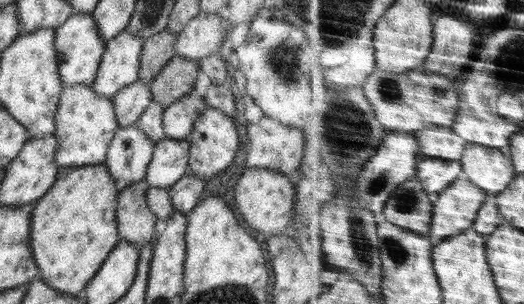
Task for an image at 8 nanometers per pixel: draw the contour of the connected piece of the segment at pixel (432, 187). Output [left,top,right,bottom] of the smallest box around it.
[419,157,465,196]

